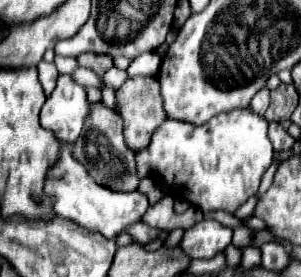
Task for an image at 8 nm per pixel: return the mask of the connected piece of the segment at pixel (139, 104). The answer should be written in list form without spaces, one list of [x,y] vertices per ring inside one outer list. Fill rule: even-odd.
[[[146,76],[126,80],[116,90],[116,106],[124,120],[126,146],[146,148],[146,144],[150,144],[154,126],[162,124],[166,118],[158,78]]]

